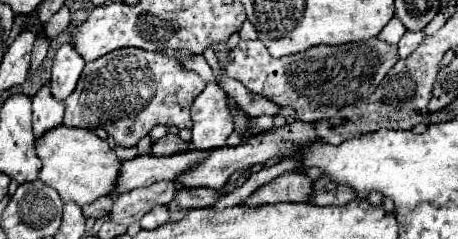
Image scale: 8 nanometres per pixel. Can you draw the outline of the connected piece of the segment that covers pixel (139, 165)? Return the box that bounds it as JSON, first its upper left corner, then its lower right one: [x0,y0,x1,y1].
[112,147,204,195]

